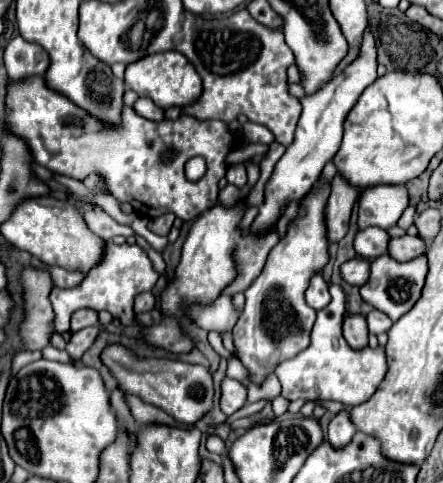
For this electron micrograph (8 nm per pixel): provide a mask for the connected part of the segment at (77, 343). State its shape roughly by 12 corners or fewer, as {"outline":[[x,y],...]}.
{"outline":[[86,327],[72,333],[66,351],[76,361],[96,341],[99,329]]}

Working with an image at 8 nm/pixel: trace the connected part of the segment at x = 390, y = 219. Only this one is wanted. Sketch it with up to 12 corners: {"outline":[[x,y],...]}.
{"outline":[[400,185],[364,189],[358,227],[394,227],[408,207]]}

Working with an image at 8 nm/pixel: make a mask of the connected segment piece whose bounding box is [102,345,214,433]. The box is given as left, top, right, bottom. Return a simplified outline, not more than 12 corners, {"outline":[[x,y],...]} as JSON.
{"outline":[[122,345],[102,361],[120,385],[110,393],[119,425],[135,433],[122,391],[176,421],[212,409],[214,383],[202,365],[138,359]]}

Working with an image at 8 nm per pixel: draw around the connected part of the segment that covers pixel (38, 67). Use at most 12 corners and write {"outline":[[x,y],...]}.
{"outline":[[14,37],[4,49],[10,77],[44,75],[48,55]]}

